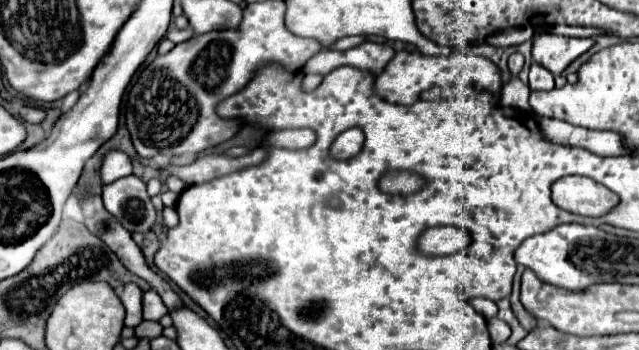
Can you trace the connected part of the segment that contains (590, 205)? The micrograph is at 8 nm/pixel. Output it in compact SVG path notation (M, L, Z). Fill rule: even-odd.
M562 176L552 184L552 202L574 214L599 217L618 204L618 196L586 176Z

